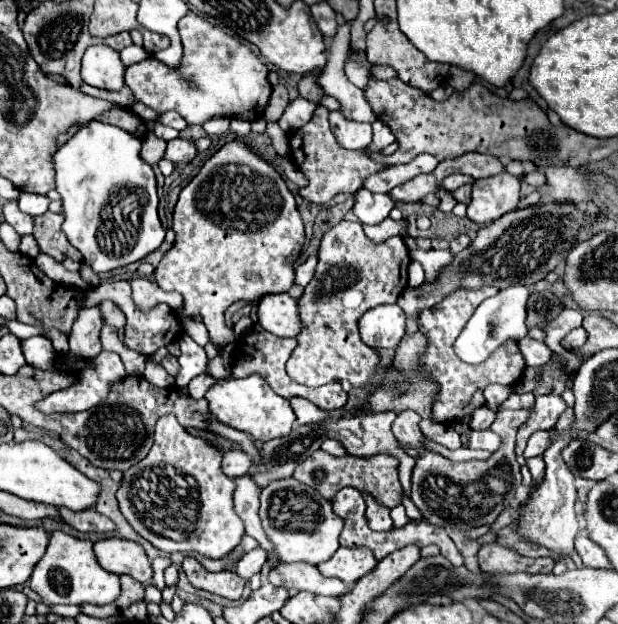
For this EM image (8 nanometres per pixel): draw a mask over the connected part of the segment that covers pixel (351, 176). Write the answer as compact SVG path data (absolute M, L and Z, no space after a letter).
M317 107L315 115L311 117L311 121L301 127L299 131L291 133L291 159L295 163L295 167L307 177L309 185L305 189L299 189L301 197L311 201L311 203L325 203L329 199L333 199L337 193L355 193L359 191L361 183L365 177L377 173L377 169L383 169L385 165L375 163L367 157L369 151L381 151L383 147L391 145L395 141L395 135L391 133L391 129L381 123L375 121L373 123L373 143L365 149L365 151L347 151L345 147L341 147L335 139L335 135L329 129L329 111L325 107Z

